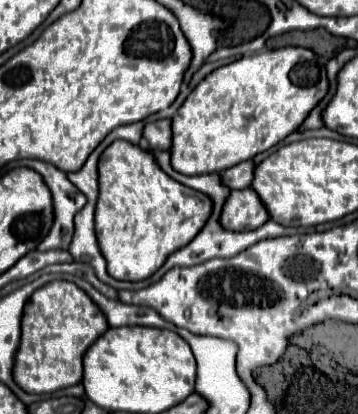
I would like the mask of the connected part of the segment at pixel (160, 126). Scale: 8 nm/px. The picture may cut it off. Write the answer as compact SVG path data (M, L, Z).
M155 120L145 124L143 138L149 142L151 150L171 150L173 144L171 120Z

